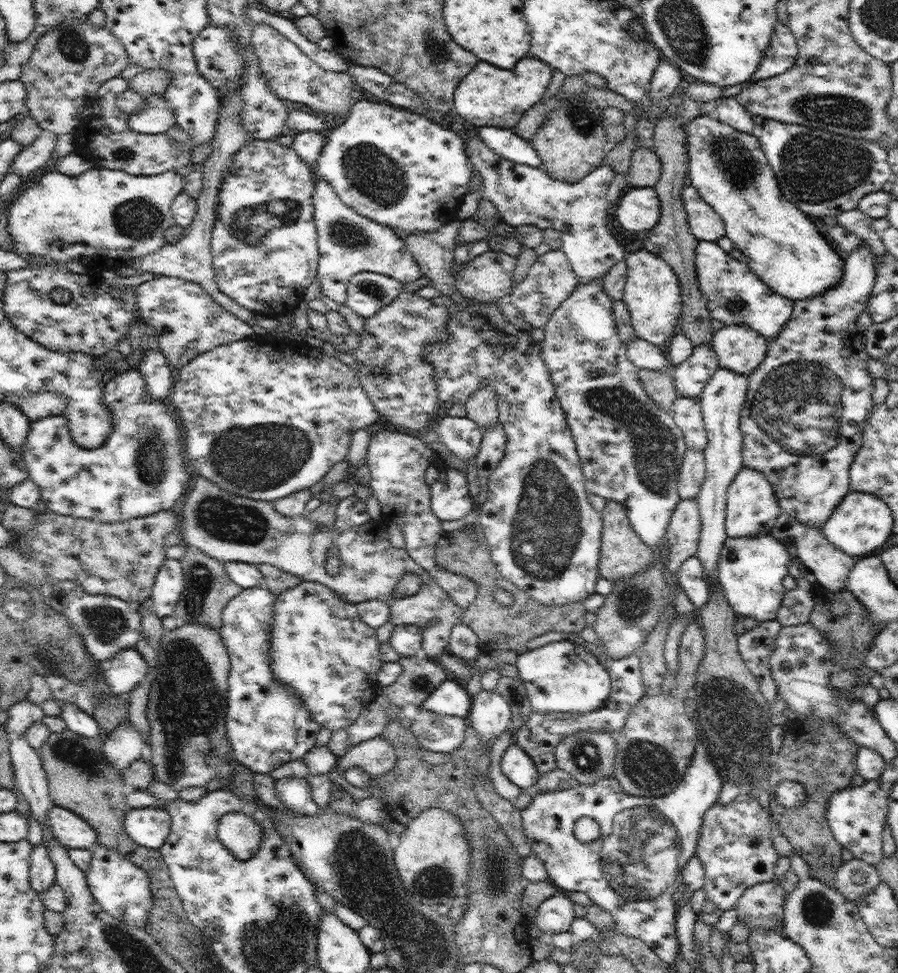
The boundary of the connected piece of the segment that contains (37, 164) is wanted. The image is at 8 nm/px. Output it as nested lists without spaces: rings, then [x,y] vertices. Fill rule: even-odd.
[[[43,131],[30,146],[25,146],[24,150],[16,155],[16,159],[10,163],[10,171],[25,178],[30,172],[40,168],[48,159],[54,157],[56,139],[58,134]]]

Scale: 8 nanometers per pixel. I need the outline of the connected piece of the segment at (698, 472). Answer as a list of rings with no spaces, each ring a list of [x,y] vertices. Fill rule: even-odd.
[[[687,448],[680,467],[677,491],[681,499],[697,498],[705,481],[705,458],[702,451]]]

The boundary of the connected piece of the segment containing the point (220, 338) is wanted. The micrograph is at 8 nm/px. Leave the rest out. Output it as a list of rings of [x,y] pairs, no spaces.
[[[162,275],[149,282],[144,282],[136,287],[136,299],[141,313],[142,321],[156,330],[164,330],[159,336],[159,350],[164,353],[170,366],[176,369],[183,368],[192,357],[208,351],[217,346],[246,339],[254,334],[252,325],[240,320],[219,306],[202,288],[194,282],[183,280],[177,277]]]

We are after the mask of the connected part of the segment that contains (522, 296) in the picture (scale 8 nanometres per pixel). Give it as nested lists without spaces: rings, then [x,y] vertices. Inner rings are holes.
[[[551,249],[544,255],[538,255],[530,272],[526,274],[526,278],[520,284],[516,284],[507,300],[516,307],[532,328],[544,328],[560,304],[565,302],[576,290],[576,286],[577,279],[565,253],[561,249]]]

